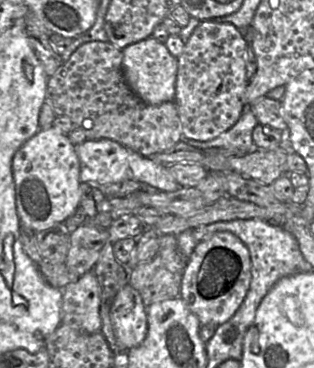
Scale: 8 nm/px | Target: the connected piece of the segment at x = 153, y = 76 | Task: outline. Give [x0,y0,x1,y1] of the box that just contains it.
[122,36,178,105]

